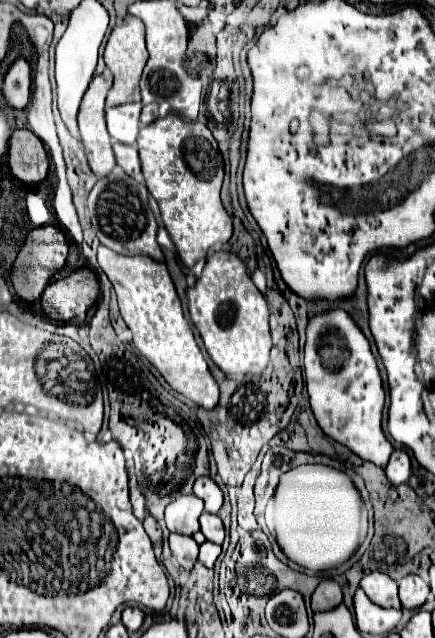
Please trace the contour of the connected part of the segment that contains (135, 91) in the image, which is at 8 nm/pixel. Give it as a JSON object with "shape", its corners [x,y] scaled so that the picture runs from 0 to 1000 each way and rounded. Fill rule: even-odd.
{"shape":[[[287,25],[287,31],[274,34],[255,47],[255,56],[246,63],[237,91],[241,91],[246,107],[264,119],[260,138],[246,147],[246,166],[278,166],[278,163],[297,163],[297,160],[324,160],[320,122],[324,122],[329,103],[338,97],[338,72],[333,72],[333,41],[329,41],[329,34],[315,31],[310,25]]]}

